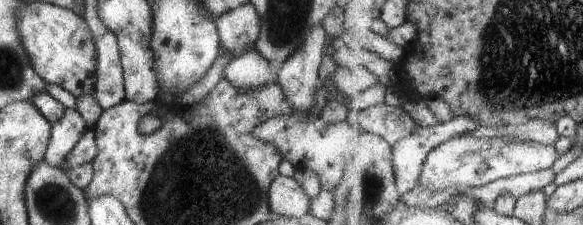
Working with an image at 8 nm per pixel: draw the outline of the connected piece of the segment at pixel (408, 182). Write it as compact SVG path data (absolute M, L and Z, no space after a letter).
M469 116L456 117L443 124L416 125L405 139L393 144L393 165L401 194L406 194L419 185L424 163L439 144L478 125L479 123Z

